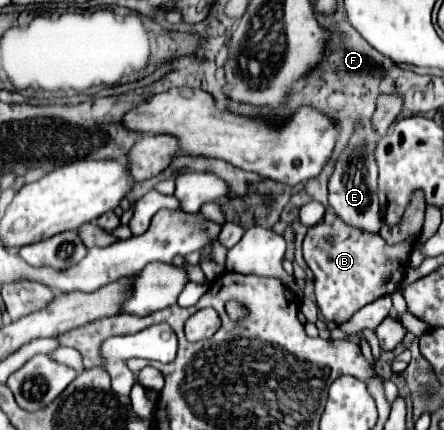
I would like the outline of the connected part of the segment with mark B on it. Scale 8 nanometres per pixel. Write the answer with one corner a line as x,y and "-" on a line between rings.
328,207
324,219
318,225
310,227
304,239
304,259
314,273
316,303
322,315
332,323
344,323
364,305
398,291
404,273
410,267
410,253
414,249
414,243
418,241
420,233
388,247
378,233
366,233
364,229
346,225

